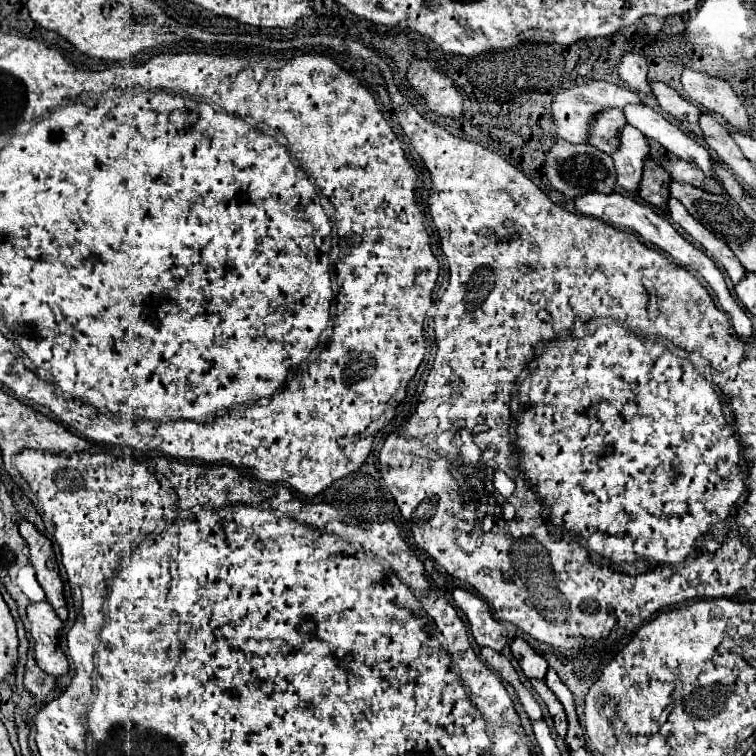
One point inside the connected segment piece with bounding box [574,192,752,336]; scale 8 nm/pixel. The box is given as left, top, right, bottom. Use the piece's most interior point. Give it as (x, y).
(618, 210)

